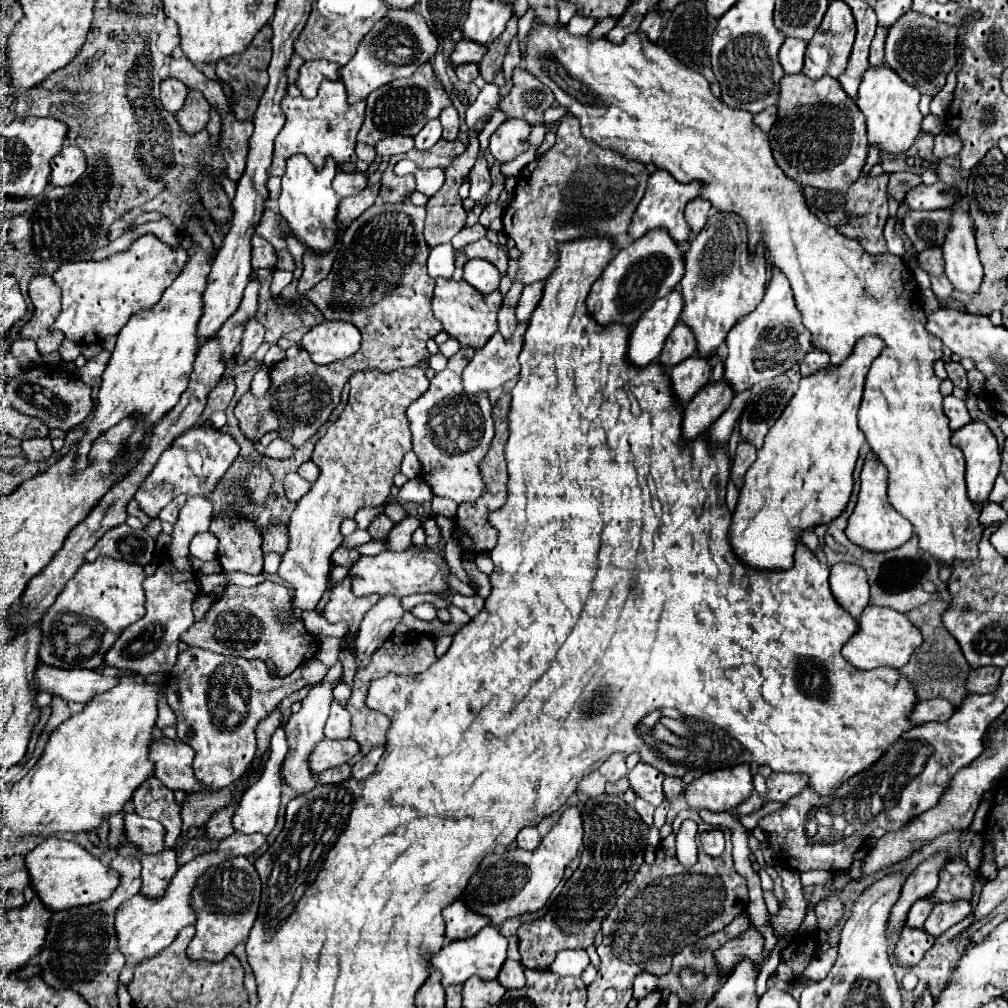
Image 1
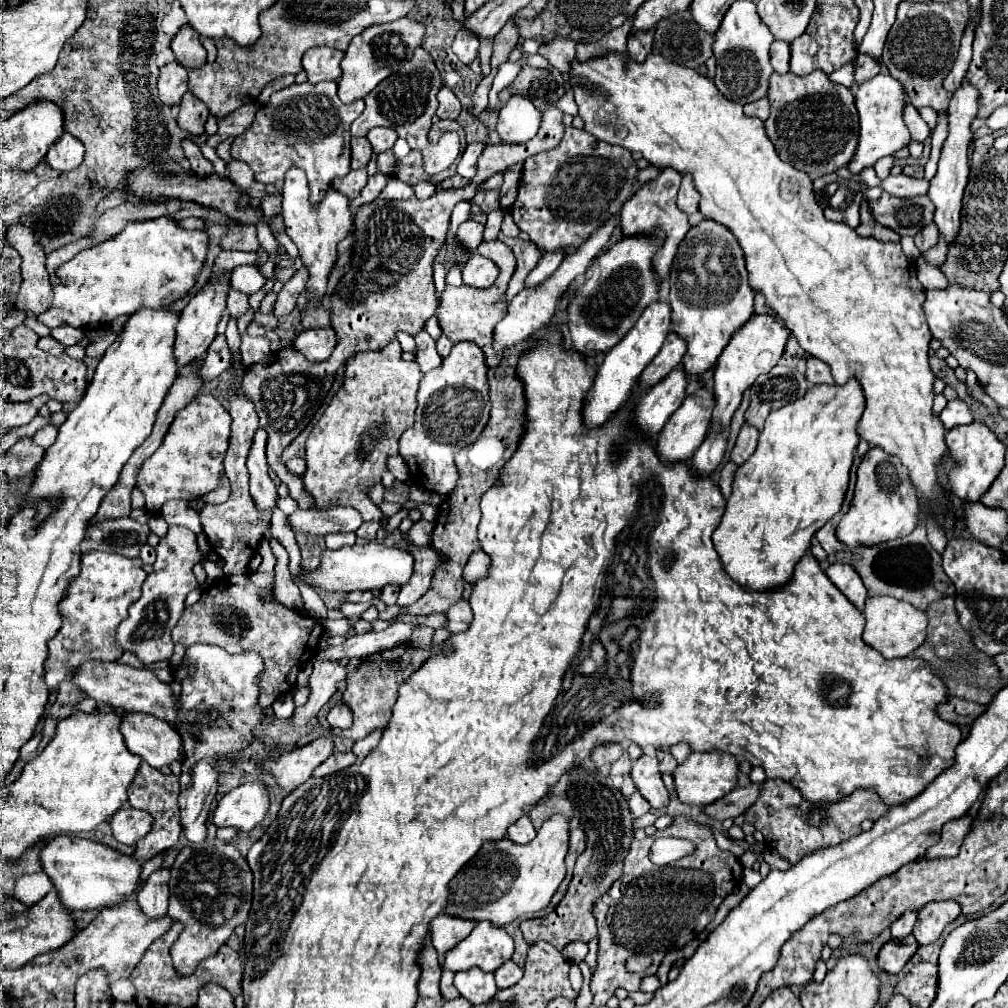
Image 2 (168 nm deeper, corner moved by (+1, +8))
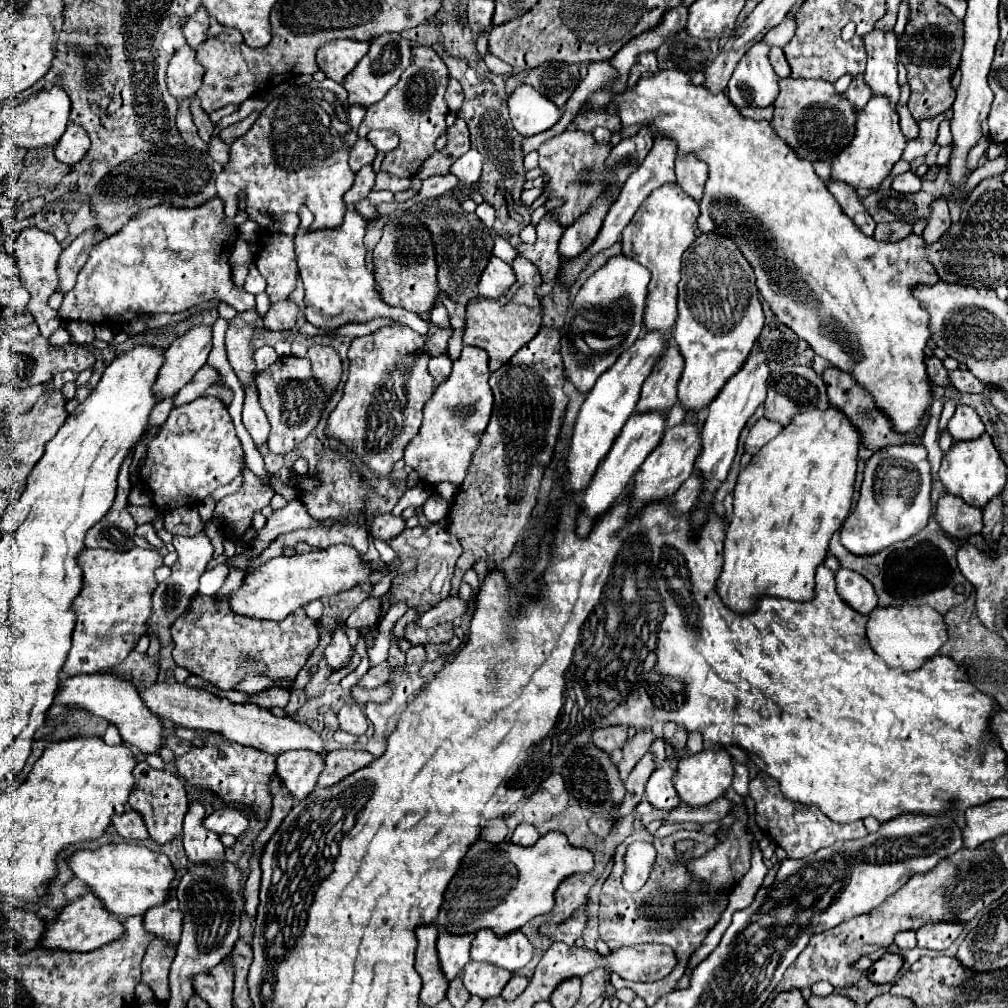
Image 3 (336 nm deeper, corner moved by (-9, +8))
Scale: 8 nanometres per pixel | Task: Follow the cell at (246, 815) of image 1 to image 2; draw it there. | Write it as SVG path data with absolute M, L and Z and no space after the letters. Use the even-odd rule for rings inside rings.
M261 780L247 782L231 792L227 792L215 812L213 824L215 826L233 826L237 830L249 832L269 812L269 790Z

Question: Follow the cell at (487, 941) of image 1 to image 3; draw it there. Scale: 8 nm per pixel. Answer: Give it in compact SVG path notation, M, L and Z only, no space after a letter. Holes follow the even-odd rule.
M479 930L471 946L471 960L491 962L499 968L511 972L523 968L533 956L533 946L521 930L515 930L507 936L493 936L489 930Z

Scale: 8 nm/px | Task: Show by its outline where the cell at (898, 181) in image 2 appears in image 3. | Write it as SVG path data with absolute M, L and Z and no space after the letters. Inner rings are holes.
M905 172L905 174L899 174L899 176L893 178L891 188L897 190L897 192L903 192L903 194L919 192L921 190L921 178L915 176L913 172Z

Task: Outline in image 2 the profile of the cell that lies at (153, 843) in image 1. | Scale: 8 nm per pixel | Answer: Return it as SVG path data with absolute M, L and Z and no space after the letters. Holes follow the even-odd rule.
M123 806L111 818L111 828L113 828L113 836L119 842L133 846L137 844L137 840L149 834L149 828L153 828L153 818L149 816L149 812L135 810L131 806Z

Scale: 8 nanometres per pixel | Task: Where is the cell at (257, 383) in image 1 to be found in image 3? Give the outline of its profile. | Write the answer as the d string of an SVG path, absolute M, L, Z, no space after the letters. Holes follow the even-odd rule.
M219 196L197 208L159 204L137 212L127 226L93 246L77 284L63 296L61 318L89 324L111 324L125 316L177 314L209 298L231 304L237 312L255 308L255 296L231 280L229 256L237 240L237 226L225 222Z

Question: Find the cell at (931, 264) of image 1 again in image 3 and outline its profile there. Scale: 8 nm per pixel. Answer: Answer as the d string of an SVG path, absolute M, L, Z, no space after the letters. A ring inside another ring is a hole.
M943 196L935 198L935 204L931 204L931 216L929 216L929 224L923 232L925 242L937 242L941 238L941 234L951 226L951 218L949 218L949 208L947 208L947 200Z

